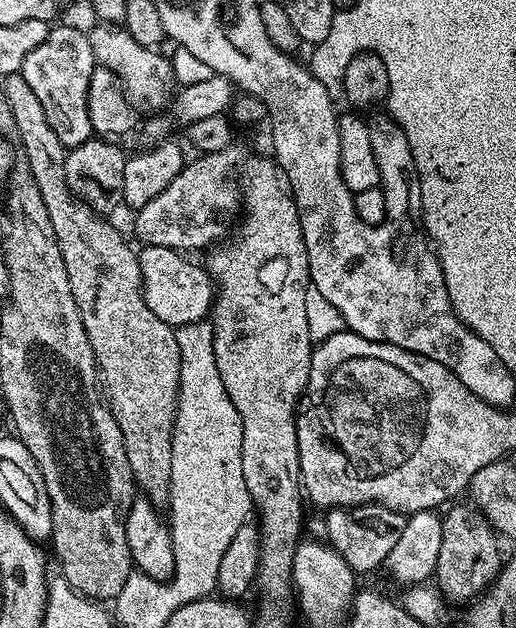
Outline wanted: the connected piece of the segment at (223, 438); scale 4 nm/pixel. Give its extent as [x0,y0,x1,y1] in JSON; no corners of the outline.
[167,320,253,607]

